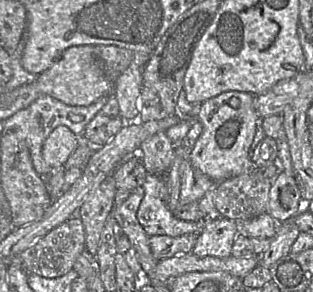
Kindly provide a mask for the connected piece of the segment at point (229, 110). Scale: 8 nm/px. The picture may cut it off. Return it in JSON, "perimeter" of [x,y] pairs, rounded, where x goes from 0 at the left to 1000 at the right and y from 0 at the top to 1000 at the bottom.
{"perimeter":[[[728,312],[629,360],[629,408],[649,445],[607,521],[613,565],[687,627],[789,592],[808,579],[837,579],[850,606],[879,613],[882,568],[824,572],[796,538],[796,514],[827,404],[812,377],[818,325],[792,315]]]}

